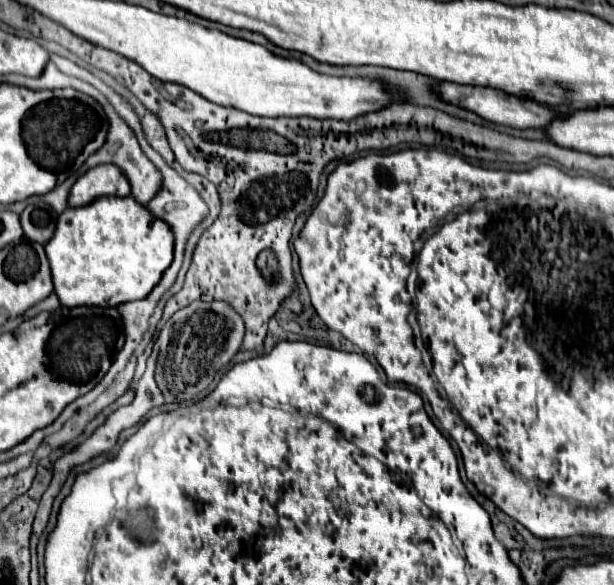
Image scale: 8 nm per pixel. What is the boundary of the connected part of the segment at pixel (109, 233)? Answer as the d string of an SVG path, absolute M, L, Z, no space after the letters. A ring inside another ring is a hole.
M102 196L86 206L66 208L60 214L56 232L46 244L46 254L52 268L54 292L58 294L62 306L118 306L122 302L146 298L156 282L160 282L164 270L174 258L174 234L168 224L156 218L132 196Z

